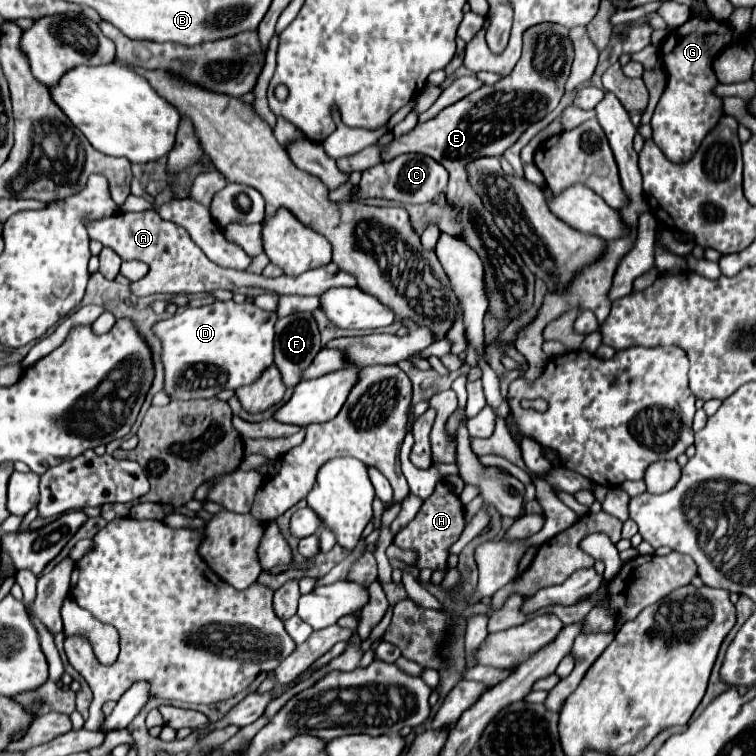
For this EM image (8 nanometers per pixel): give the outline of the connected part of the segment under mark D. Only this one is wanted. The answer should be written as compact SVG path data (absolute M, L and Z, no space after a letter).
M216 301L202 307L184 307L170 319L154 323L152 333L162 343L162 365L164 365L164 393L172 399L208 399L216 397L224 389L238 389L250 385L260 373L274 363L274 325L276 313L264 311L252 303Z

